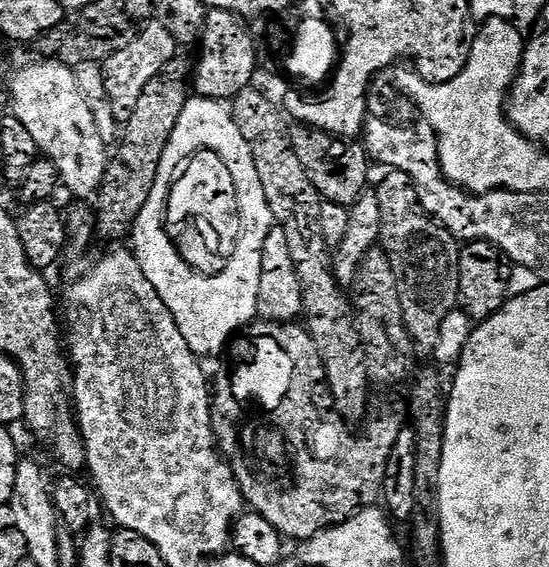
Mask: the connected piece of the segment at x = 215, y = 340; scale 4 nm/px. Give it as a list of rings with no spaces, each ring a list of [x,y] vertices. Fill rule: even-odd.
[[[169,137],[155,179],[155,183],[150,191],[148,201],[141,209],[139,215],[134,221],[134,226],[130,232],[130,249],[138,261],[138,265],[142,268],[147,281],[153,285],[155,292],[161,297],[163,304],[171,311],[171,315],[175,318],[175,324],[178,325],[179,332],[185,338],[186,343],[190,345],[192,354],[206,359],[206,357],[216,357],[224,349],[229,346],[231,339],[244,328],[247,328],[256,318],[257,295],[255,293],[256,284],[260,280],[262,272],[262,254],[259,250],[248,252],[242,251],[234,257],[227,260],[226,276],[204,277],[196,271],[187,268],[175,240],[168,235],[164,221],[168,217],[170,205],[173,206],[172,189],[178,176],[183,171],[185,164],[192,157],[186,151],[186,147],[174,149],[173,137]]]

